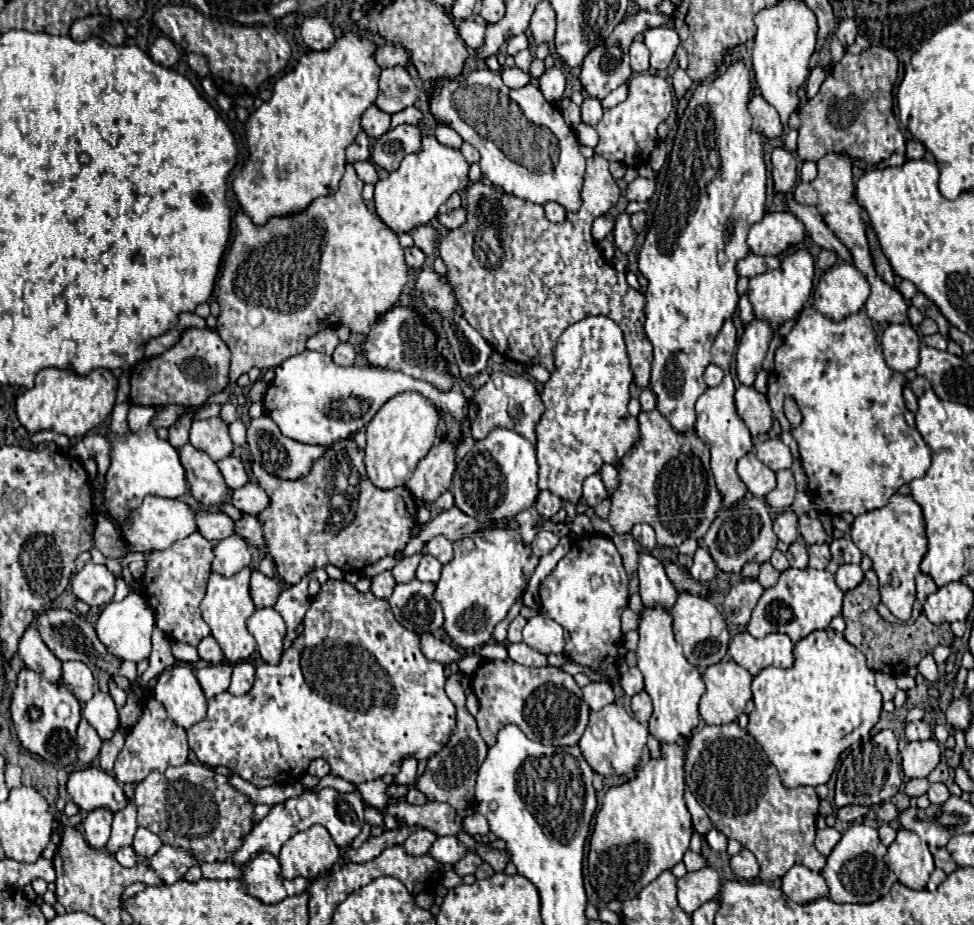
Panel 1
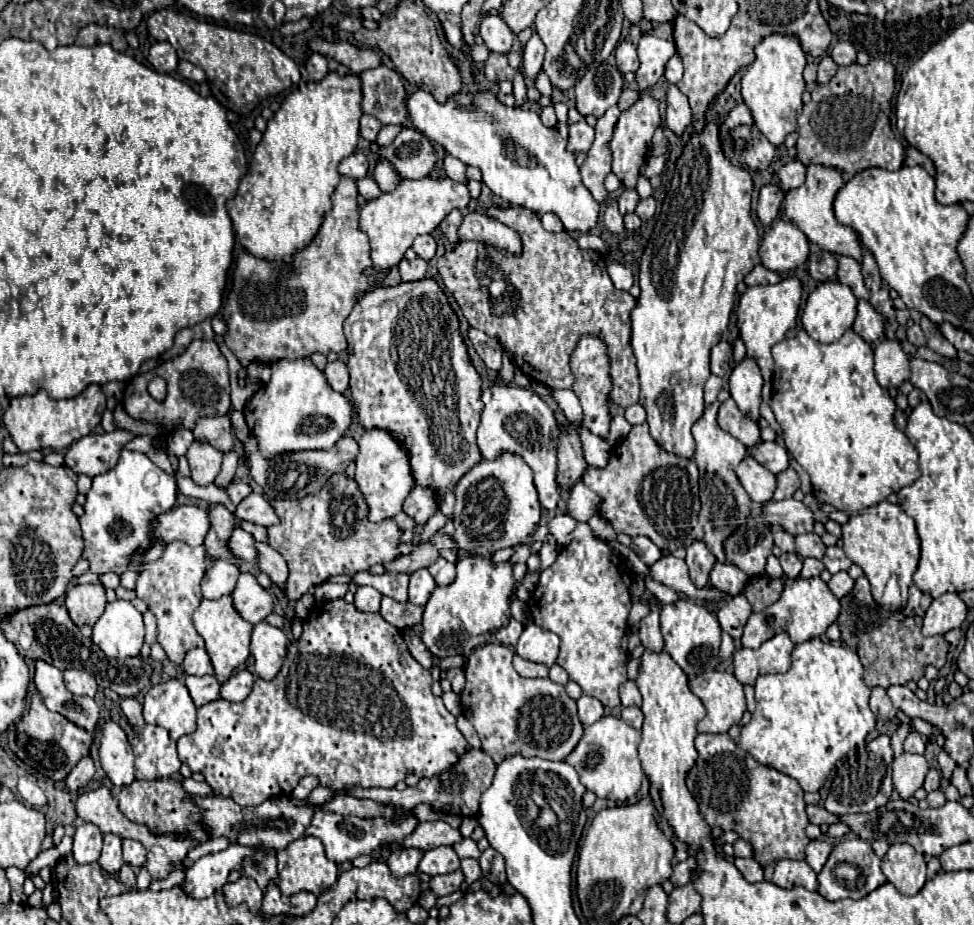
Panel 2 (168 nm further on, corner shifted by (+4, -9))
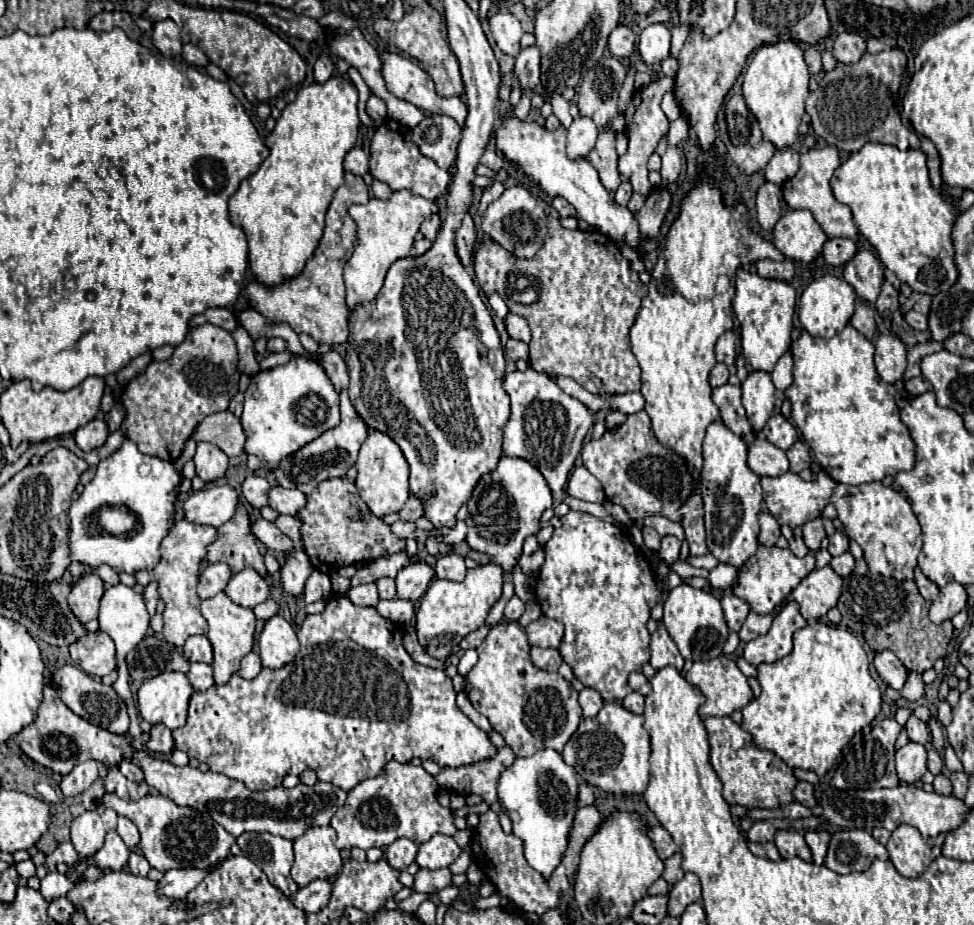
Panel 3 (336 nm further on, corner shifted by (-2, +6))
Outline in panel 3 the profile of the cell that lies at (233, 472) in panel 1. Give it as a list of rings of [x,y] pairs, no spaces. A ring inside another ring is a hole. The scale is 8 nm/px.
[[[250,473],[242,483],[242,493],[254,509],[262,509],[268,505],[268,489],[270,489],[270,483],[264,477],[254,473]]]

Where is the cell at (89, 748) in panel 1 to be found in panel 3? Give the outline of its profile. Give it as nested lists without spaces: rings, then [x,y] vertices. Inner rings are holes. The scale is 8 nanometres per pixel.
[[[86,761],[86,763],[76,765],[66,777],[62,777],[58,787],[60,787],[62,795],[74,797],[74,795],[84,793],[98,779],[98,775],[100,775],[98,773],[98,763],[96,761]]]

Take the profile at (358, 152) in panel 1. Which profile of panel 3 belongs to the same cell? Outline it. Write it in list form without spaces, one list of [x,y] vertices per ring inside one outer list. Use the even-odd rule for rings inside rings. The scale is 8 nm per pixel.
[[[358,147],[350,149],[348,155],[344,157],[344,171],[354,173],[354,175],[368,173],[368,153]]]

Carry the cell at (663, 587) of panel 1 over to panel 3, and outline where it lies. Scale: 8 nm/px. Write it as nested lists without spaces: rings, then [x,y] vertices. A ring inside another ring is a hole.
[[[658,621],[658,631],[652,633],[652,641],[650,641],[650,665],[658,671],[662,667],[674,667],[680,673],[684,671],[684,659],[678,651],[678,647],[674,645],[674,641],[670,639],[666,627],[662,625],[662,621]]]

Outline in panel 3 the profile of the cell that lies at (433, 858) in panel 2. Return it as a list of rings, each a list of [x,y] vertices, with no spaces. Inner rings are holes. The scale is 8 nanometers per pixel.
[[[434,835],[430,841],[422,843],[416,855],[416,863],[420,869],[442,869],[454,863],[454,859],[460,855],[460,847],[454,841],[454,837],[448,835]]]

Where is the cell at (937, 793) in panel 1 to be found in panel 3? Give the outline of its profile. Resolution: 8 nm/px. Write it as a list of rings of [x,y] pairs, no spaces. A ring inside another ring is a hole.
[[[936,775],[934,779],[934,791],[940,795],[952,795],[952,785],[946,775]]]

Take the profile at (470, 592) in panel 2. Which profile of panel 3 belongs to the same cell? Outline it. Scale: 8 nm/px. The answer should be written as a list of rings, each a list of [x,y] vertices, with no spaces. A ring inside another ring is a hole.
[[[480,565],[470,569],[466,581],[462,583],[452,583],[446,579],[432,581],[428,591],[422,595],[420,607],[416,611],[416,635],[424,651],[434,659],[446,661],[446,657],[468,633],[484,625],[488,611],[502,595],[502,579],[504,571],[500,565]]]

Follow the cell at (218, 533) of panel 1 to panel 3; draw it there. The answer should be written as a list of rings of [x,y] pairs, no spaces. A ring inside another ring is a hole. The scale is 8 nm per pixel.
[[[258,519],[256,523],[252,523],[252,533],[270,549],[276,553],[292,553],[294,551],[294,543],[290,537],[286,537],[274,523],[266,521],[266,519]]]

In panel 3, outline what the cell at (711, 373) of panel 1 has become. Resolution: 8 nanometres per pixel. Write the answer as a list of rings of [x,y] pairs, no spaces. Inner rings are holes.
[[[716,363],[716,367],[710,371],[710,385],[720,387],[728,383],[728,367],[722,363]]]

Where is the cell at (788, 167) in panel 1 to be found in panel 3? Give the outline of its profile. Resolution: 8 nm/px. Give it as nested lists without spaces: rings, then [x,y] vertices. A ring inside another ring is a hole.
[[[764,183],[758,189],[758,199],[756,199],[756,211],[758,211],[758,223],[762,229],[772,231],[778,219],[782,217],[782,191],[774,183]]]

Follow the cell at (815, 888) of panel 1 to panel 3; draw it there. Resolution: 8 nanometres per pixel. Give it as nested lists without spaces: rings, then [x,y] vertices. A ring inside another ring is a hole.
[[[776,829],[774,833],[774,843],[782,855],[782,859],[790,859],[790,857],[800,857],[804,861],[812,861],[810,849],[804,843],[804,835],[796,833],[796,831],[788,831],[788,829]]]

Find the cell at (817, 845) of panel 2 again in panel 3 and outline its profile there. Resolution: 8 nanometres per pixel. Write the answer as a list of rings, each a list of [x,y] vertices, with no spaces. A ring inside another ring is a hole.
[[[806,831],[806,843],[808,843],[810,851],[812,851],[812,861],[816,865],[824,863],[828,841],[830,841],[830,833],[828,831]]]

